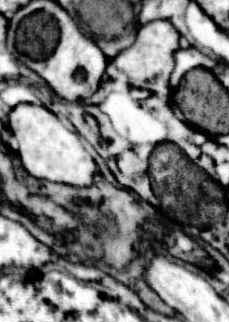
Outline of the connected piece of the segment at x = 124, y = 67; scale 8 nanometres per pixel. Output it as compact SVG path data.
M152 21L152 23L142 25L136 35L134 45L108 61L108 69L106 69L108 77L114 81L128 83L138 89L148 89L162 97L170 97L172 93L170 73L174 69L174 53L180 49L178 39L180 39L180 33L176 31L174 25L170 25L170 21Z

